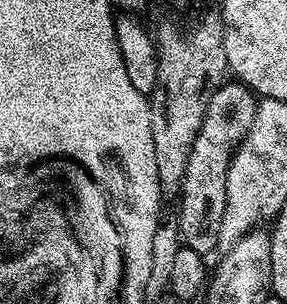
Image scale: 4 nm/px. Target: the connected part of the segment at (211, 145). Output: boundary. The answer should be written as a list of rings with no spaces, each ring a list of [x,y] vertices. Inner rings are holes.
[[[237,80],[223,81],[218,91],[210,97],[204,124],[200,124],[196,144],[192,144],[192,156],[188,156],[188,168],[184,168],[182,177],[182,203],[178,206],[176,221],[185,249],[194,250],[203,256],[210,256],[213,250],[219,249],[218,237],[220,220],[224,220],[228,164],[234,155],[235,146],[242,141],[248,128],[252,128],[257,107],[254,91]]]

